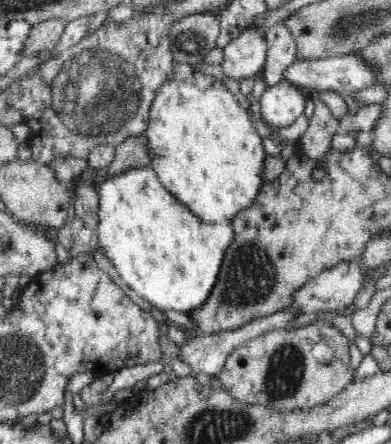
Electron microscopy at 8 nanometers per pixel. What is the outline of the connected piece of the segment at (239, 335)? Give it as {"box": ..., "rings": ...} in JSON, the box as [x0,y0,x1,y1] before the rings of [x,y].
{"box":[178,310,295,376],"rings":[[[282,310],[281,312],[276,312],[261,318],[243,326],[242,328],[214,333],[213,335],[189,335],[186,341],[180,347],[180,356],[178,359],[189,364],[194,373],[204,372],[205,374],[210,374],[212,376],[217,376],[218,372],[222,369],[225,364],[227,356],[235,350],[243,342],[251,340],[254,336],[264,334],[265,332],[270,332],[276,329],[281,329],[286,324],[288,324],[293,318],[295,318],[295,312],[286,312]]]}

